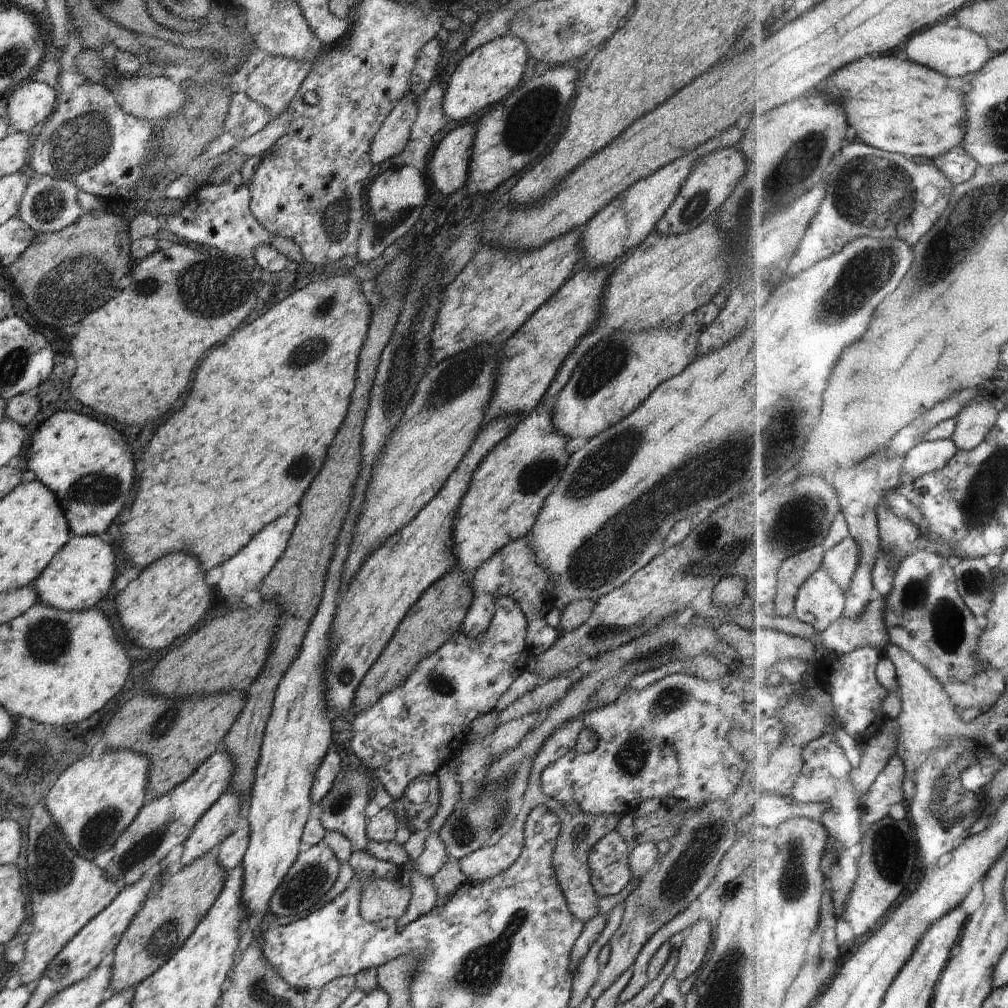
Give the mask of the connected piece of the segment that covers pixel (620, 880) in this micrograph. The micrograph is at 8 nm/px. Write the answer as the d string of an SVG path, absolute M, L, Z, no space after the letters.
M618 832L602 836L588 852L590 881L597 896L619 894L631 881L628 867L631 848Z

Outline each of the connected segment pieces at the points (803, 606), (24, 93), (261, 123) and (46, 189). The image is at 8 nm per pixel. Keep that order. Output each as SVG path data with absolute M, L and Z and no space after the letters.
M826 566L816 570L800 590L796 600L798 619L823 633L843 615L847 606L844 590Z
M26 80L8 94L10 132L31 132L39 122L45 122L55 110L57 88L46 83Z
M235 93L230 98L230 105L228 113L226 114L226 121L224 131L237 139L250 138L254 134L261 132L270 122L272 118L266 108L262 108L257 101L252 101L245 93Z
M36 175L29 180L26 194L24 194L19 214L20 219L32 228L36 234L62 231L64 228L75 224L85 213L78 204L77 194L80 188L70 180L56 179L45 175Z

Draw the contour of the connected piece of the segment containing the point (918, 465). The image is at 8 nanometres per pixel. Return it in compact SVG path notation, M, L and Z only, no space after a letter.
M953 438L924 442L908 454L903 474L906 474L906 478L912 482L930 475L930 472L941 471L949 467L959 451Z

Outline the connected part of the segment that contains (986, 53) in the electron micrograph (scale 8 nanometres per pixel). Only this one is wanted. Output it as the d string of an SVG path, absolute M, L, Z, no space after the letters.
M936 24L934 28L914 36L906 50L914 62L926 64L938 72L946 72L950 78L980 72L992 58L992 50L984 36L980 36L968 28L962 28L962 26L952 28L948 24Z

